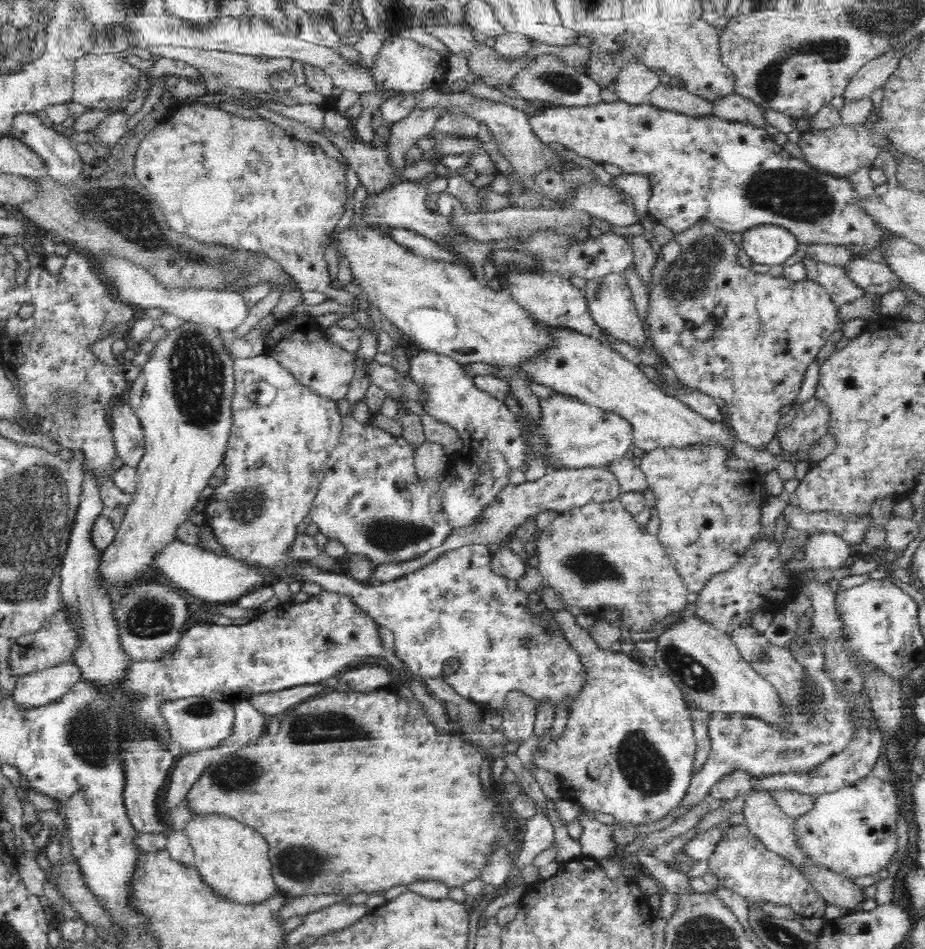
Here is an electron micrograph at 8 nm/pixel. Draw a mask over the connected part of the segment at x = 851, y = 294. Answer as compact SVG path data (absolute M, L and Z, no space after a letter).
M805 258L802 265L806 279L823 286L830 300L838 307L852 304L867 293L866 289L850 278L849 271L842 266L821 262L817 258Z

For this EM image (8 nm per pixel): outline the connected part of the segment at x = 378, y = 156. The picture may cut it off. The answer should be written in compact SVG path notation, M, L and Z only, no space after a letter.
M326 126L319 133L344 153L349 166L356 170L359 182L369 195L383 192L393 177L391 166L387 163L386 149L376 150L364 142L345 138L340 132L331 132Z

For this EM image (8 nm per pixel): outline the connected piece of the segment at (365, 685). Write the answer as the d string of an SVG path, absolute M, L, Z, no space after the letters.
M365 663L360 668L349 668L342 673L350 691L369 693L392 685L392 676L384 666Z

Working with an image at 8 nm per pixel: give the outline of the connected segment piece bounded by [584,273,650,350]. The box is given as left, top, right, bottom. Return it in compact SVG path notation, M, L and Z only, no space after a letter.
M612 273L605 278L588 280L584 291L589 302L589 311L592 318L610 337L625 342L634 350L644 350L650 347L644 329L645 326L638 316L631 290L625 286L621 273Z

